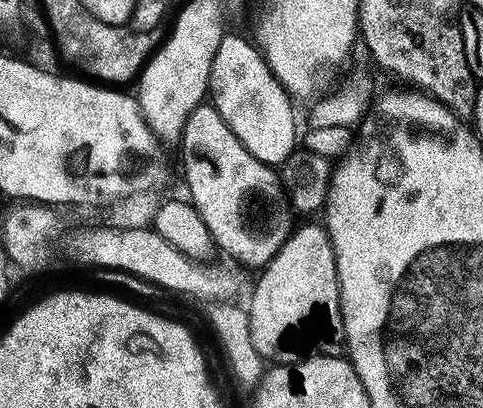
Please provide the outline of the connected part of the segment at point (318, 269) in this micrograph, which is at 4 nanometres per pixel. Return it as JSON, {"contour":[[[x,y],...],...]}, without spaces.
{"contour":[[[298,224],[283,243],[283,247],[269,260],[269,264],[260,270],[261,278],[253,289],[253,298],[247,304],[251,337],[255,347],[261,352],[262,358],[269,359],[276,353],[284,351],[288,345],[293,345],[313,325],[317,312],[322,309],[325,315],[333,315],[339,309],[339,290],[337,288],[337,264],[335,251],[329,241],[329,232],[320,224]]]}

